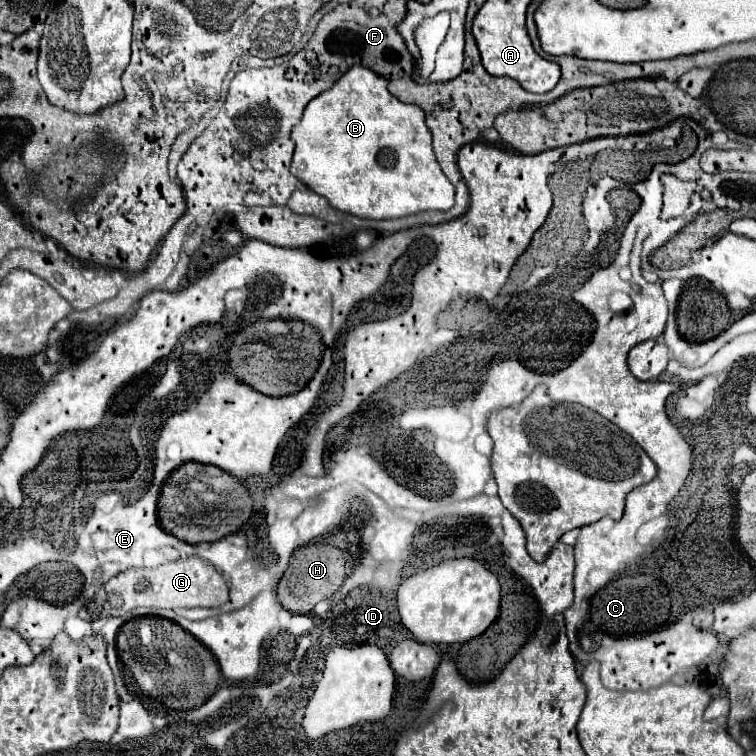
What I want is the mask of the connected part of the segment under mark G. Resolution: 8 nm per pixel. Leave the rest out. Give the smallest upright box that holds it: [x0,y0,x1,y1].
[88,558,228,616]

